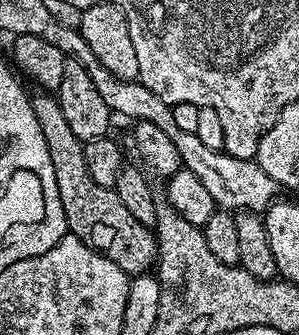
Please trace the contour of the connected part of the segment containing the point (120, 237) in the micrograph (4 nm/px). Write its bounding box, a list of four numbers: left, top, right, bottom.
[31,91,158,276]

